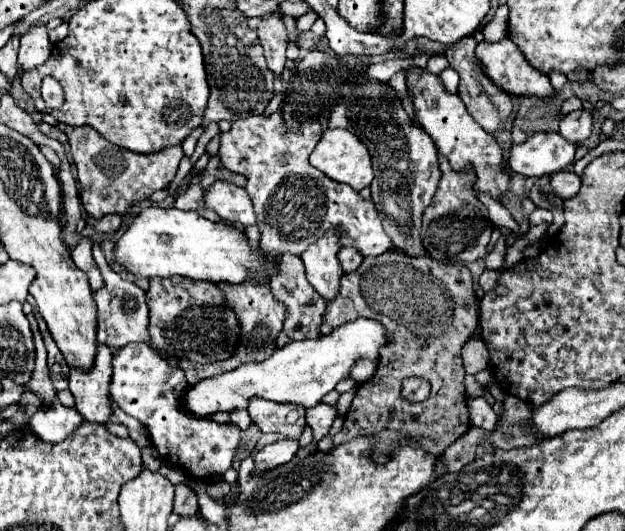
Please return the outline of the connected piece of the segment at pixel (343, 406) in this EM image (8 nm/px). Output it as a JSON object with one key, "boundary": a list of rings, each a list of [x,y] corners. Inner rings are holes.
{"boundary":[[[356,383],[355,387],[352,390],[340,395],[340,398],[337,403],[339,415],[345,415],[346,413],[348,413],[352,399],[354,398],[356,389],[358,389],[359,385],[359,383]]]}

